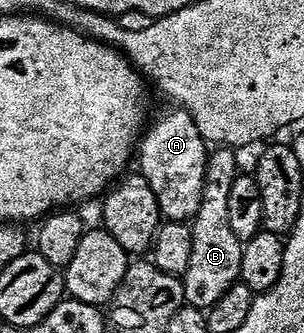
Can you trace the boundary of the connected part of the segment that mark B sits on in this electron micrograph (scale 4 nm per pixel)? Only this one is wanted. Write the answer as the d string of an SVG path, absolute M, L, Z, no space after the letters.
M217 147L205 159L203 200L191 222L191 259L181 277L185 304L194 305L196 309L208 311L217 302L219 295L223 295L223 291L227 291L227 287L231 287L239 279L243 242L235 235L235 231L231 231L231 222L227 219L227 195L231 191L231 183L235 183L239 176L237 157L233 153L236 152L232 148Z

